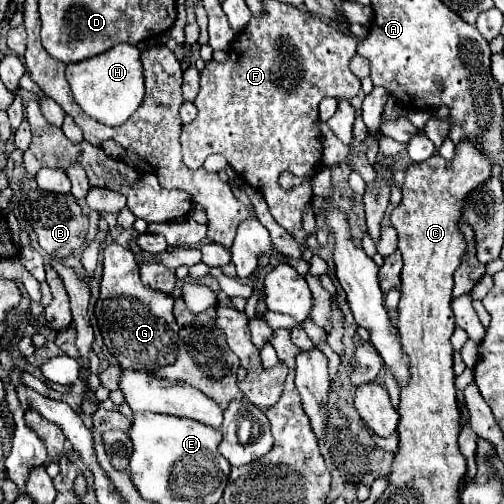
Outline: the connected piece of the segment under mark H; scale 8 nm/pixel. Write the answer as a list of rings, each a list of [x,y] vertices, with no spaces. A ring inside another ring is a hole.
[[[117,44],[105,54],[75,62],[67,66],[67,82],[71,86],[75,102],[85,114],[99,120],[105,126],[121,126],[141,106],[145,84],[141,52],[133,44]]]

